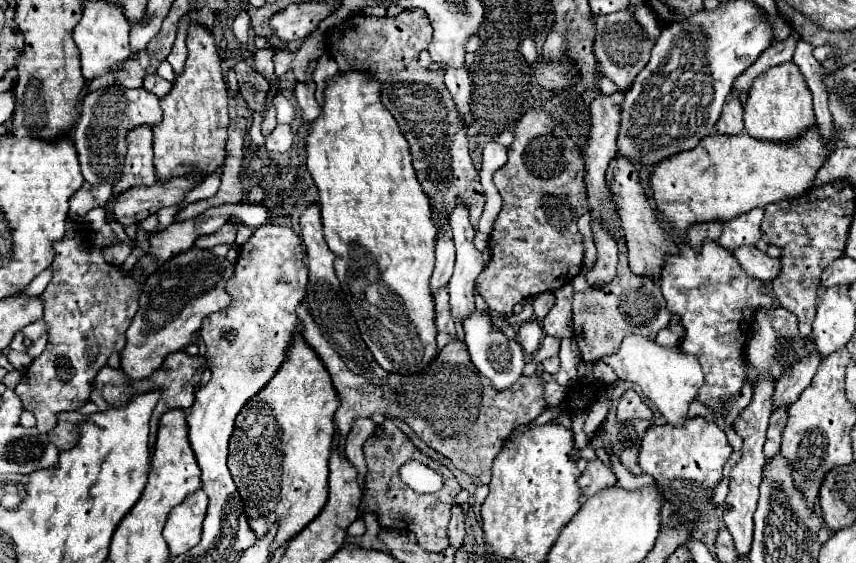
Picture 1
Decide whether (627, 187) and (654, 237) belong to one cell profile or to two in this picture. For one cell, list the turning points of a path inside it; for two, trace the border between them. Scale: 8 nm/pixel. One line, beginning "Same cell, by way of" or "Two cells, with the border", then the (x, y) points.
Same cell, by way of (648, 224)

